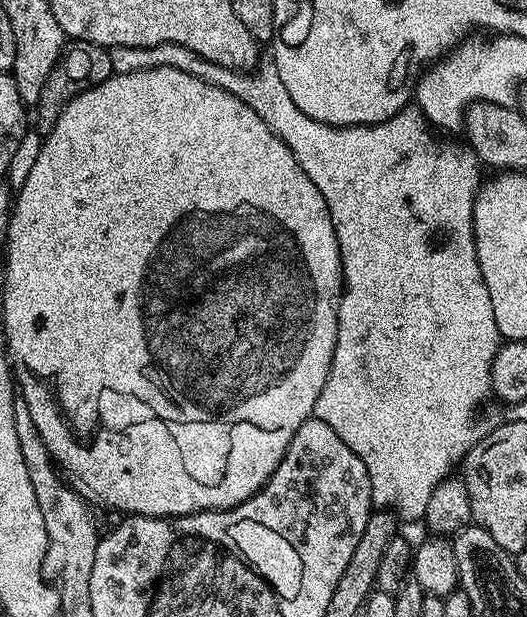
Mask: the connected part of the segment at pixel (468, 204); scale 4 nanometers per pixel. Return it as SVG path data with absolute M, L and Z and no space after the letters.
M163 43L153 47L114 47L110 50L110 61L116 75L138 73L142 69L158 69L162 66L177 67L208 83L214 83L216 86L226 89L231 95L238 97L246 105L250 105L250 109L267 113L266 118L269 125L272 126L272 132L288 146L290 153L294 153L296 163L302 165L306 177L310 177L310 181L314 181L314 185L318 185L322 197L328 202L334 233L338 237L340 260L344 266L344 286L336 305L338 341L334 345L334 361L330 365L326 385L322 389L322 393L318 393L314 415L315 418L326 421L326 425L330 425L330 429L334 429L334 433L338 433L338 437L342 437L342 441L346 441L346 445L350 445L350 449L354 449L354 453L358 453L358 457L362 457L362 465L366 465L366 473L370 477L372 486L373 508L391 509L399 515L401 520L423 520L426 505L436 486L453 474L452 466L455 463L457 466L468 454L468 450L486 434L486 427L476 423L476 406L484 398L492 395L492 362L502 342L498 333L498 325L494 321L494 305L490 305L490 292L486 289L486 281L482 281L482 269L478 265L478 253L476 252L474 201L482 186L480 158L476 156L471 147L463 142L460 144L447 143L444 139L436 140L432 136L433 128L419 107L415 105L403 107L393 119L375 123L372 127L331 127L322 121L314 121L314 117L306 117L306 113L302 113L302 109L298 109L298 105L294 105L290 92L286 90L286 85L282 85L282 77L278 77L276 68L272 65L268 65L265 71L253 70L251 73L245 73L240 69L219 67L217 63L200 59L198 53L173 43Z

